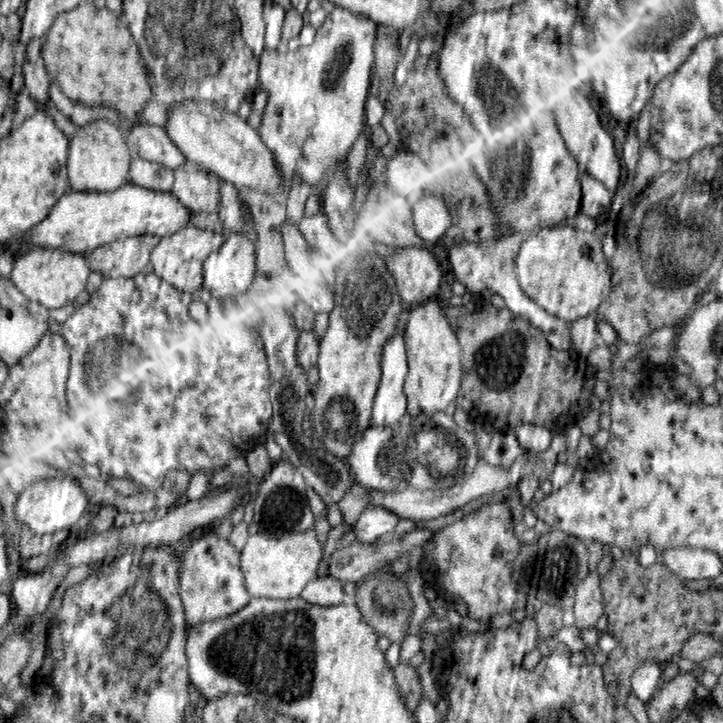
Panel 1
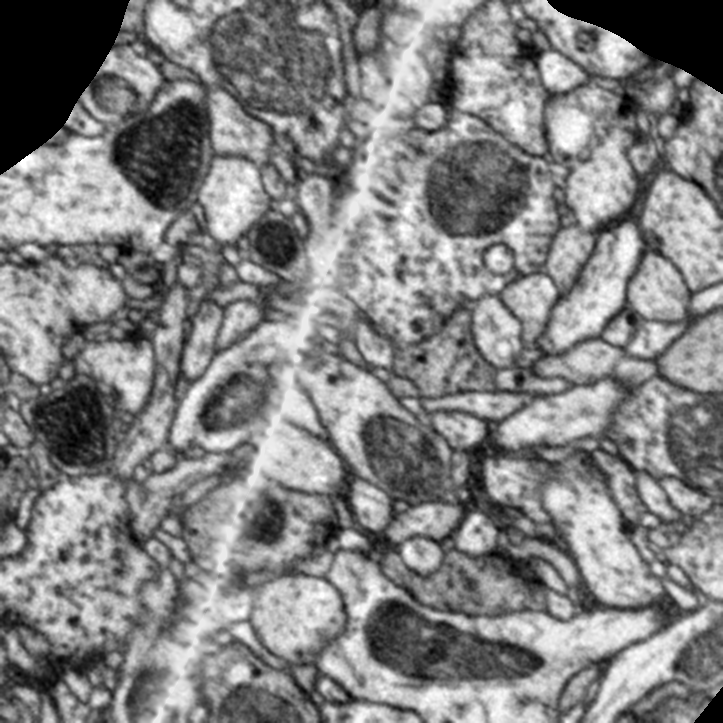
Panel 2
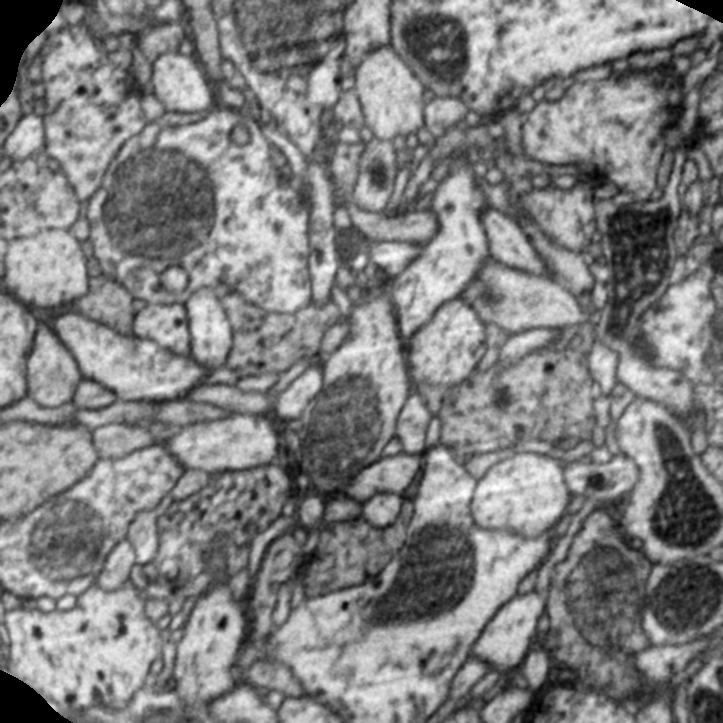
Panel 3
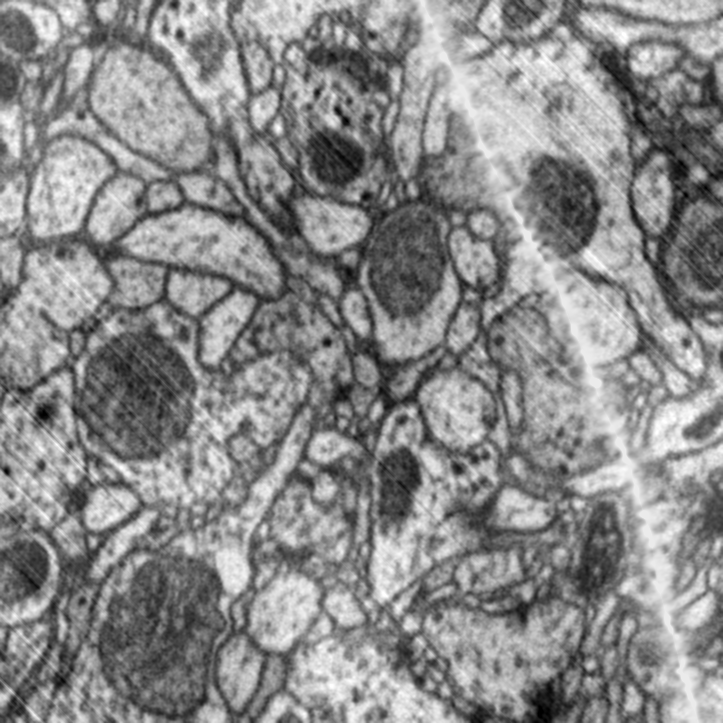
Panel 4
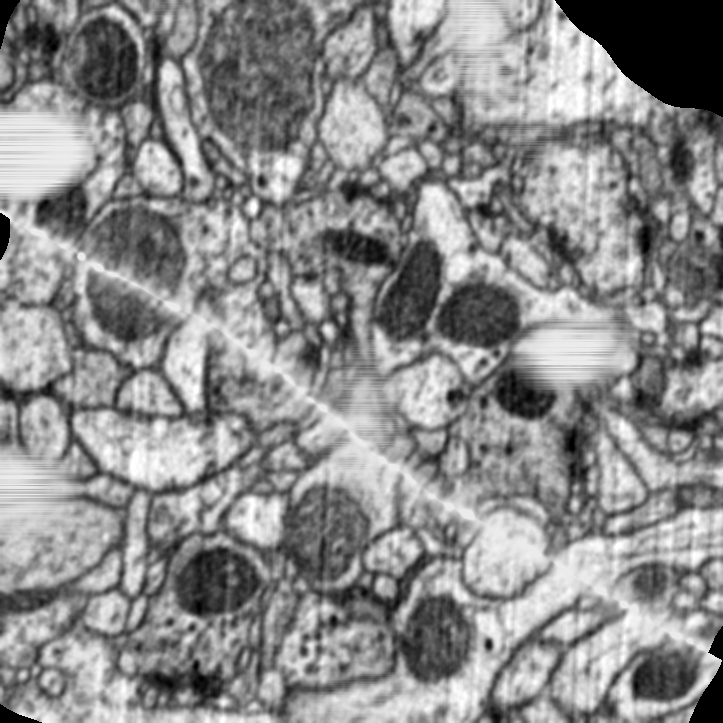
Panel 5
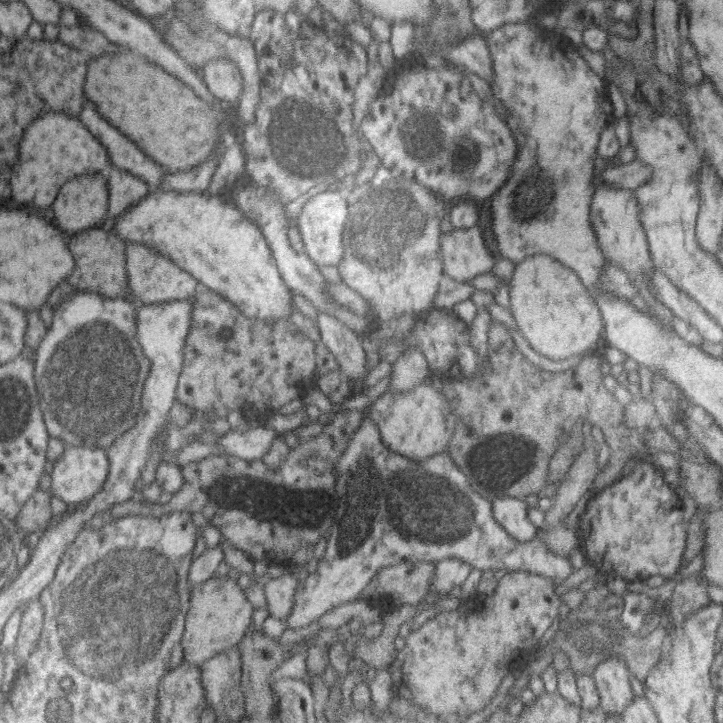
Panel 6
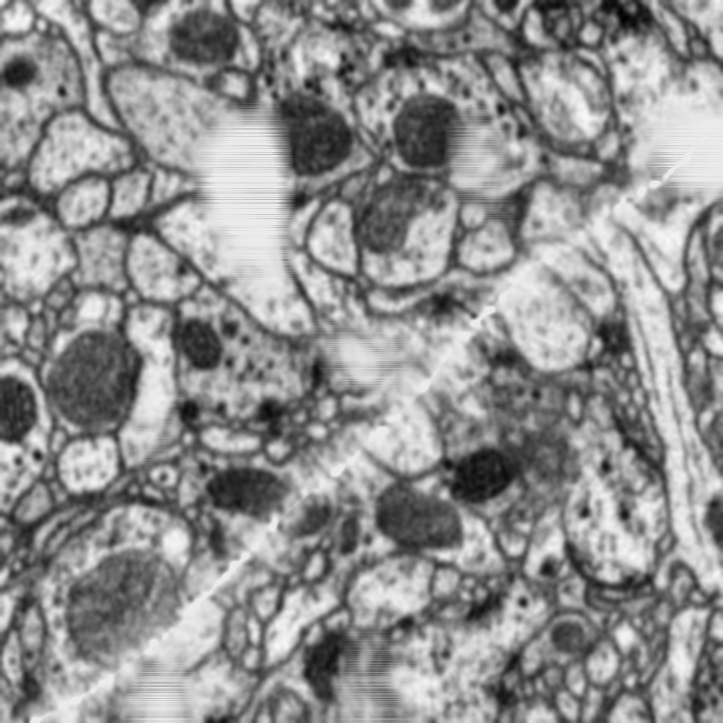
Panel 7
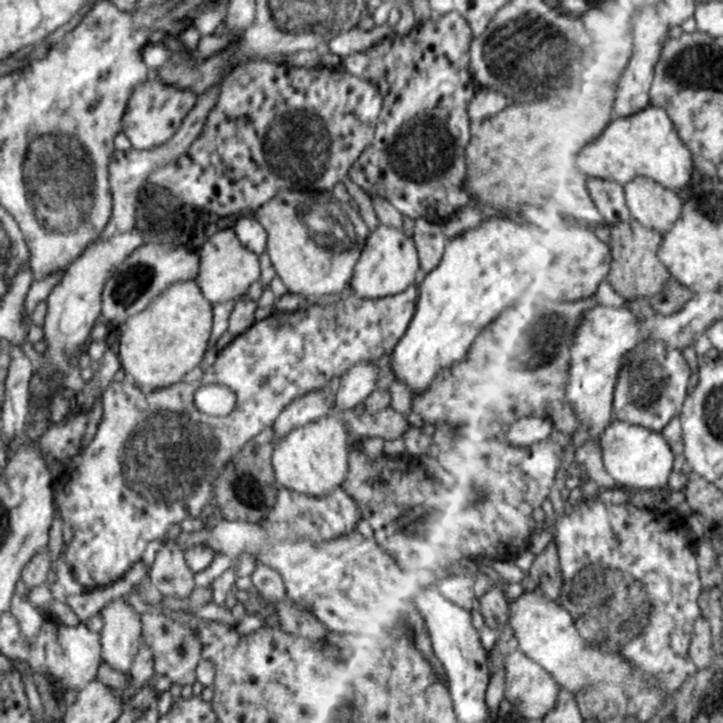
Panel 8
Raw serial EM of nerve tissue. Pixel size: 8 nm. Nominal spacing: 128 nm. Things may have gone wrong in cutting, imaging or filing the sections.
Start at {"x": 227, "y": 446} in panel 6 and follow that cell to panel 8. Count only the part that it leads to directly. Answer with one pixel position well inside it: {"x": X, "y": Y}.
{"x": 529, "y": 430}

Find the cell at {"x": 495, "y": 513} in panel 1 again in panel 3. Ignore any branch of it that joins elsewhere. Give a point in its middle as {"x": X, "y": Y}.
{"x": 568, "y": 217}

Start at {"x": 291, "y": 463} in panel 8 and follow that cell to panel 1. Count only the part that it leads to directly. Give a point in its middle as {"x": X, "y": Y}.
{"x": 433, "y": 379}

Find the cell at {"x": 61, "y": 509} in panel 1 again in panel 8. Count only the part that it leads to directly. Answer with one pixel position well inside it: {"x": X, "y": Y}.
{"x": 638, "y": 458}

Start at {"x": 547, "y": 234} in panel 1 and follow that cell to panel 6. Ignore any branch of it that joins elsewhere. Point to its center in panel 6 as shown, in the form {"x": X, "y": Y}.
{"x": 556, "y": 316}

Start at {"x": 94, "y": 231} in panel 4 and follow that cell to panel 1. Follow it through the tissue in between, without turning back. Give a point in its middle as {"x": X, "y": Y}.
{"x": 97, "y": 158}

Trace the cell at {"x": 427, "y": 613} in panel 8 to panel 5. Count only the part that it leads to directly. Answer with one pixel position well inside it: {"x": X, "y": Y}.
{"x": 446, "y": 292}

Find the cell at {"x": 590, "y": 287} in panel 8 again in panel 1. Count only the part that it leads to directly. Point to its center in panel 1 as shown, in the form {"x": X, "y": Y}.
{"x": 176, "y": 258}

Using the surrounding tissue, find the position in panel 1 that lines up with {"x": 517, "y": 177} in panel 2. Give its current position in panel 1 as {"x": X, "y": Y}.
{"x": 85, "y": 347}

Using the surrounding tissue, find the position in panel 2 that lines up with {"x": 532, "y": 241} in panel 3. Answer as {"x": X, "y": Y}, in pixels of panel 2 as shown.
{"x": 169, "y": 374}

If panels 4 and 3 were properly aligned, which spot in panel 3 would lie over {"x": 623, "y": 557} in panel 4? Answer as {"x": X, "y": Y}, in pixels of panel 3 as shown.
{"x": 662, "y": 273}

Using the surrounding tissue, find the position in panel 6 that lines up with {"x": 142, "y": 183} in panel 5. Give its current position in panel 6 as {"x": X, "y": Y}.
{"x": 69, "y": 461}

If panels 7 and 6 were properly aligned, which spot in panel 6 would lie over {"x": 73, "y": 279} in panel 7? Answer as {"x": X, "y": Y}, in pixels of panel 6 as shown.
{"x": 67, "y": 284}

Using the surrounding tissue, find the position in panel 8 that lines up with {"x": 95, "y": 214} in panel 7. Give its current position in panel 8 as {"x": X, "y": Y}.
{"x": 637, "y": 211}

